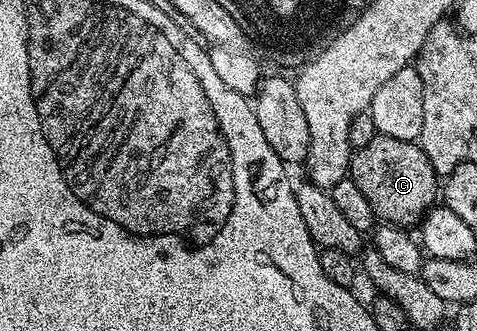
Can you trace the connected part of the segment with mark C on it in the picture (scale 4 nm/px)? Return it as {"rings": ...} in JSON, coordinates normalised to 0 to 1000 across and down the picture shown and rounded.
{"rings":[[[790,402],[780,423],[761,444],[744,450],[734,468],[734,523],[730,529],[763,580],[771,616],[780,616],[780,640],[786,662],[822,683],[868,689],[883,674],[885,650],[912,619],[922,586],[922,529],[906,508],[897,471],[887,459],[876,429],[855,423],[830,423],[822,411],[805,411]]]}

